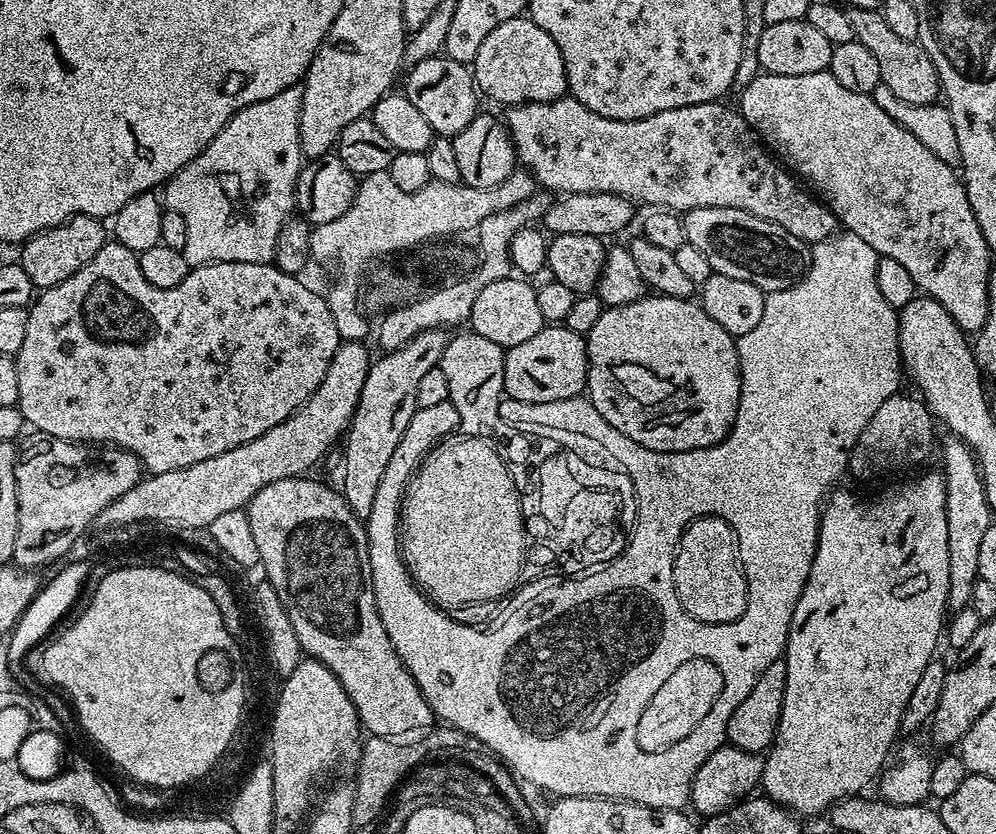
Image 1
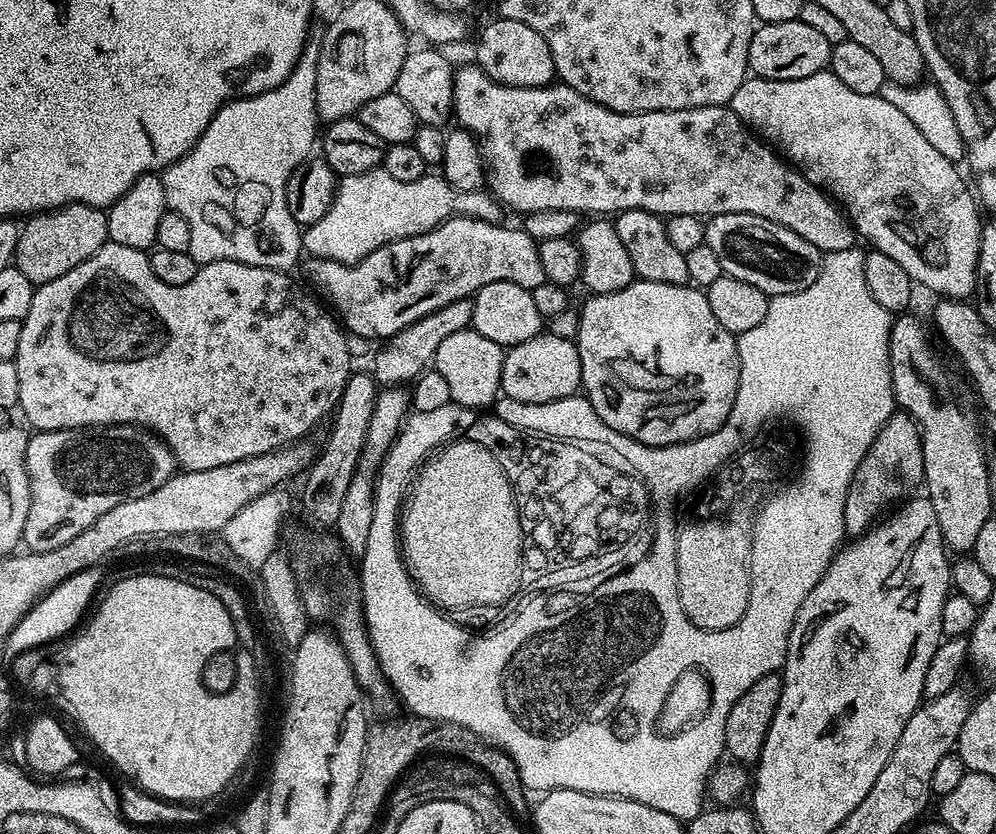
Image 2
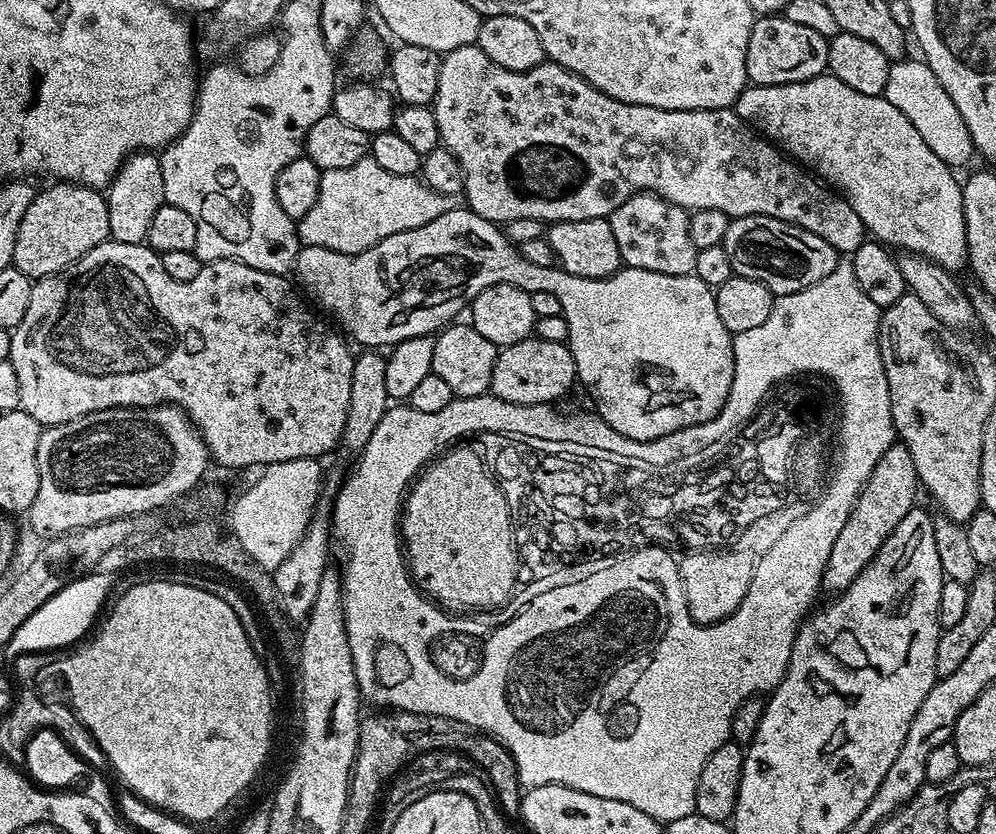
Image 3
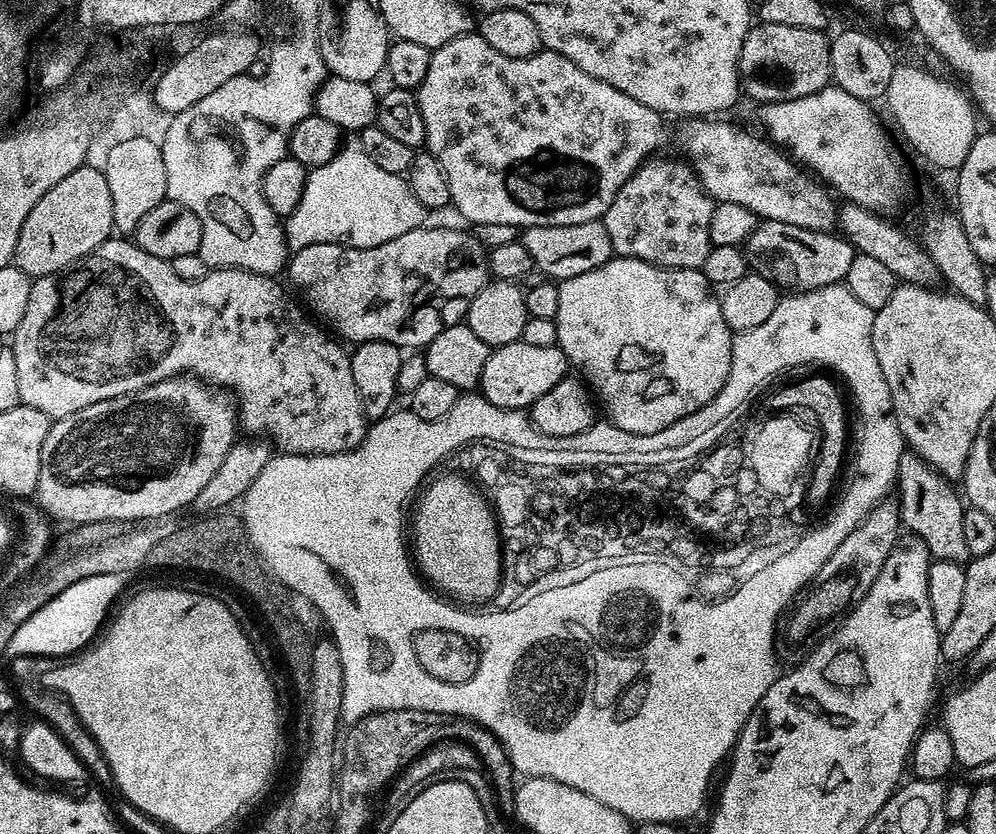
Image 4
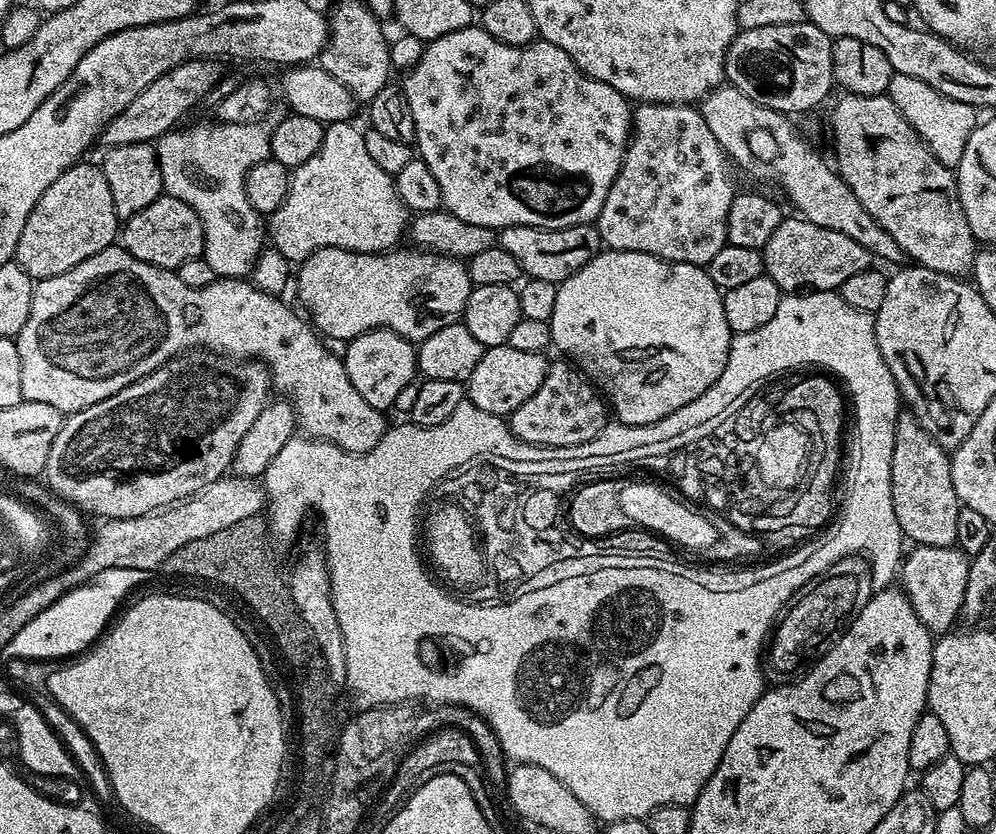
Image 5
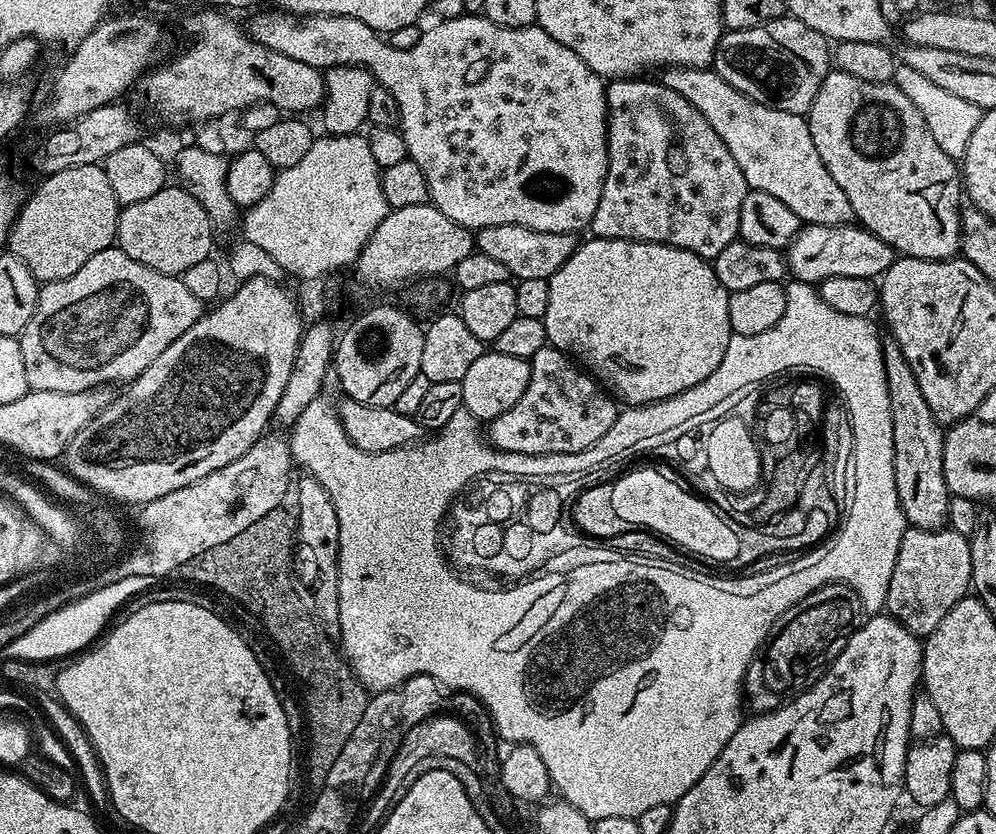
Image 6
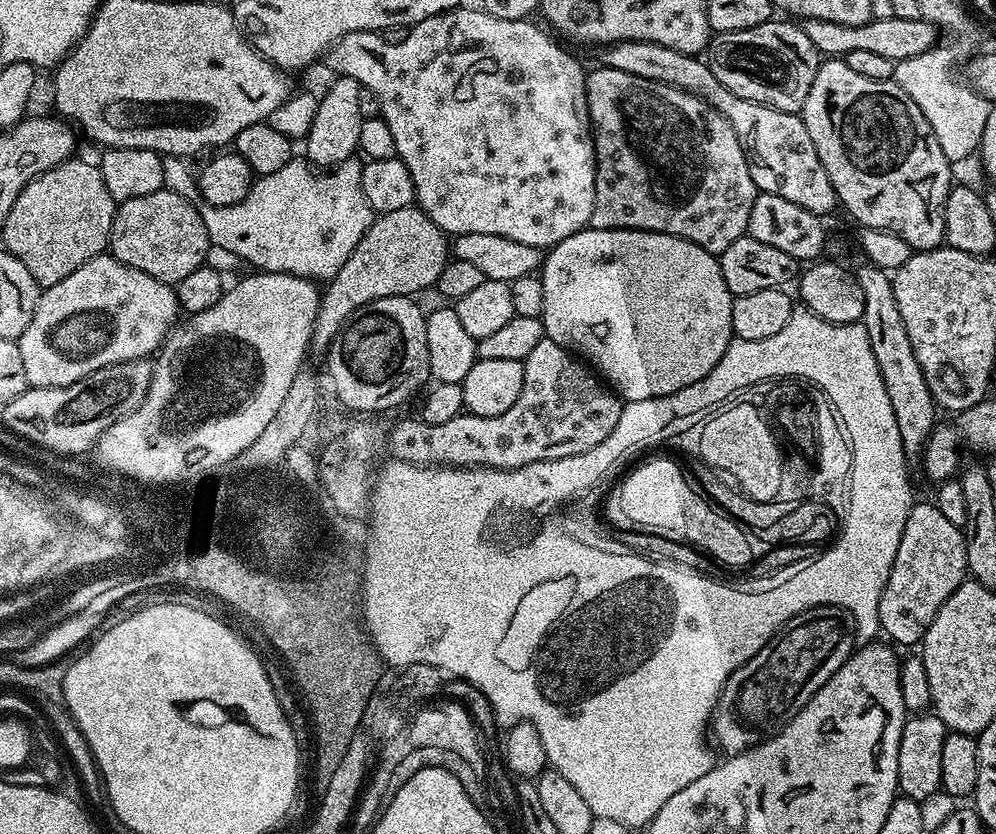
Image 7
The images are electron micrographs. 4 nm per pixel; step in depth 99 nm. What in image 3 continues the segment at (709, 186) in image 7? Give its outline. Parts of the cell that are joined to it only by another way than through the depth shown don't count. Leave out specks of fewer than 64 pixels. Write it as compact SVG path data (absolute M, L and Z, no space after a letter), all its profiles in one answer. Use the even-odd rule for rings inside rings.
M640 192L622 202L622 206L618 206L618 210L606 218L618 242L618 254L622 254L627 267L675 276L691 276L695 273L698 249L690 238L689 213L677 204L671 204L653 192Z

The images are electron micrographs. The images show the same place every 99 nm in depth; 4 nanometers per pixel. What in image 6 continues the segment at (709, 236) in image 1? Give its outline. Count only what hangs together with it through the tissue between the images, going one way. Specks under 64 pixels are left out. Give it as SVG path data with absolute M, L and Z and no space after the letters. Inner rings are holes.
M856 222L838 226L804 224L786 249L789 273L813 286L819 286L830 278L880 278L897 258L897 252L889 244Z

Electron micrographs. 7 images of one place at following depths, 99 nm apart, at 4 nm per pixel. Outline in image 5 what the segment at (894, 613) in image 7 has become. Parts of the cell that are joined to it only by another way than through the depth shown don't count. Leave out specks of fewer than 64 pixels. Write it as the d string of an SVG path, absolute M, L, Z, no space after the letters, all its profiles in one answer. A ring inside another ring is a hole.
M918 544L911 550L913 552L909 551L899 565L899 583L903 591L907 592L908 601L914 606L914 614L918 614L922 626L926 626L926 630L931 632L933 637L939 638L945 632L953 631L957 627L956 620L961 619L960 611L962 598L966 598L970 558L955 546L947 548Z

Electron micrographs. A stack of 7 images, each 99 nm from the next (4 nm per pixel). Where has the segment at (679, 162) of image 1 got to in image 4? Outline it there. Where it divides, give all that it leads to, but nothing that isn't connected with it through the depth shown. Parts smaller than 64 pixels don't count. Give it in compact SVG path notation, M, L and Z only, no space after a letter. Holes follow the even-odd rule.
M479 34L459 36L435 49L430 58L430 70L426 70L426 78L422 78L415 94L418 110L422 110L422 123L426 126L426 151L438 158L446 174L452 195L451 207L457 208L472 226L505 224L523 230L534 226L574 226L574 222L599 220L606 214L610 202L614 202L618 190L622 190L622 186L664 140L665 117L661 113L650 110L650 106L642 106L642 102L630 98L630 94L622 94L622 90L614 90L614 86L598 78L590 78L590 74L578 70L570 58L547 50L526 58L506 58L506 54L498 54L498 50L494 50L494 46L490 46L490 42L483 40ZM692 118L685 124L688 125L684 128L683 155L690 161L696 175L700 177L700 184L713 201L735 202L737 206L754 210L760 220L786 222L790 226L802 226L802 230L832 232L837 227L838 204L833 195L819 179L801 170L796 161L785 155L777 145L767 139L759 140L758 137L727 124L724 118Z

